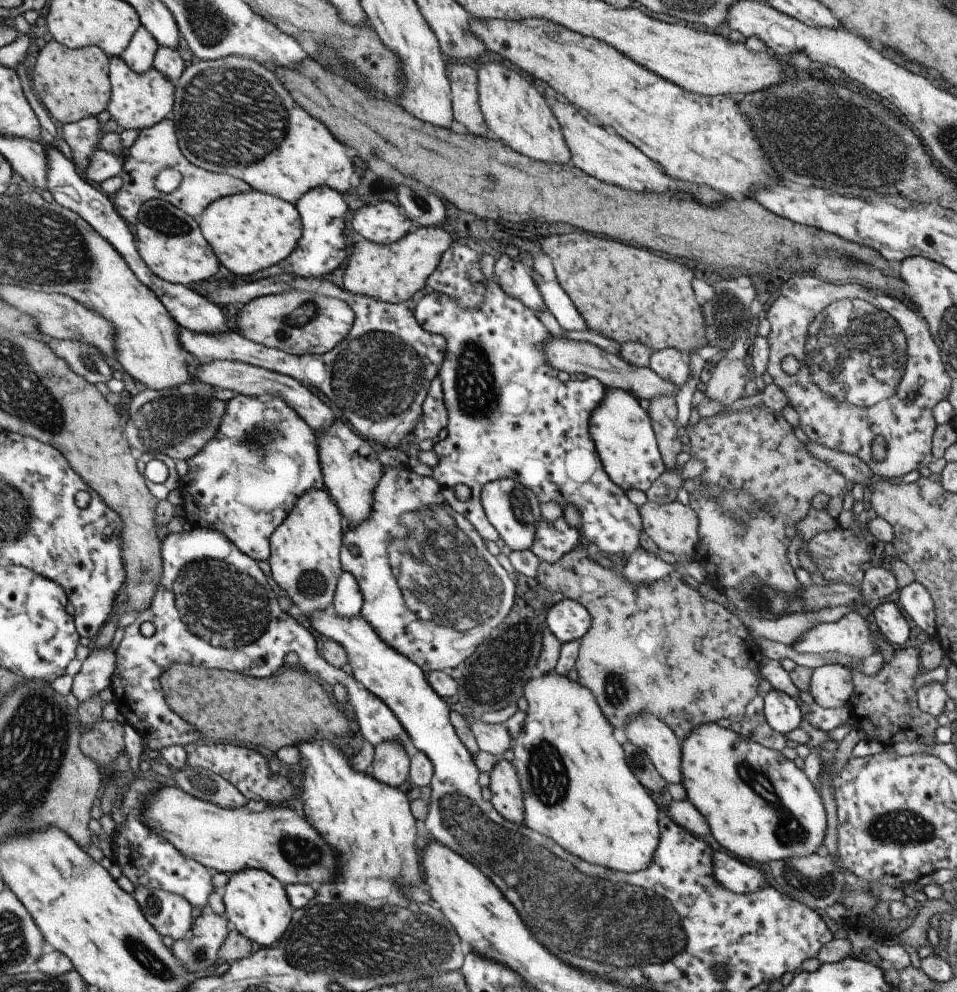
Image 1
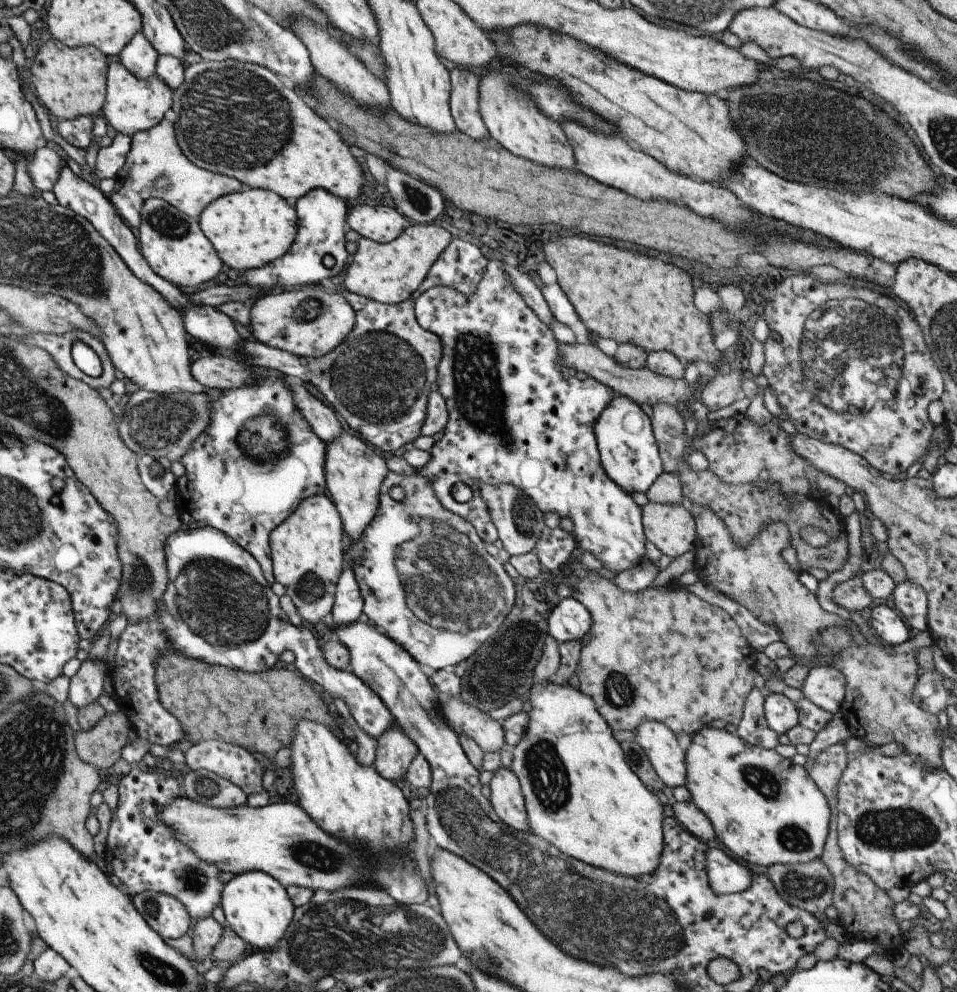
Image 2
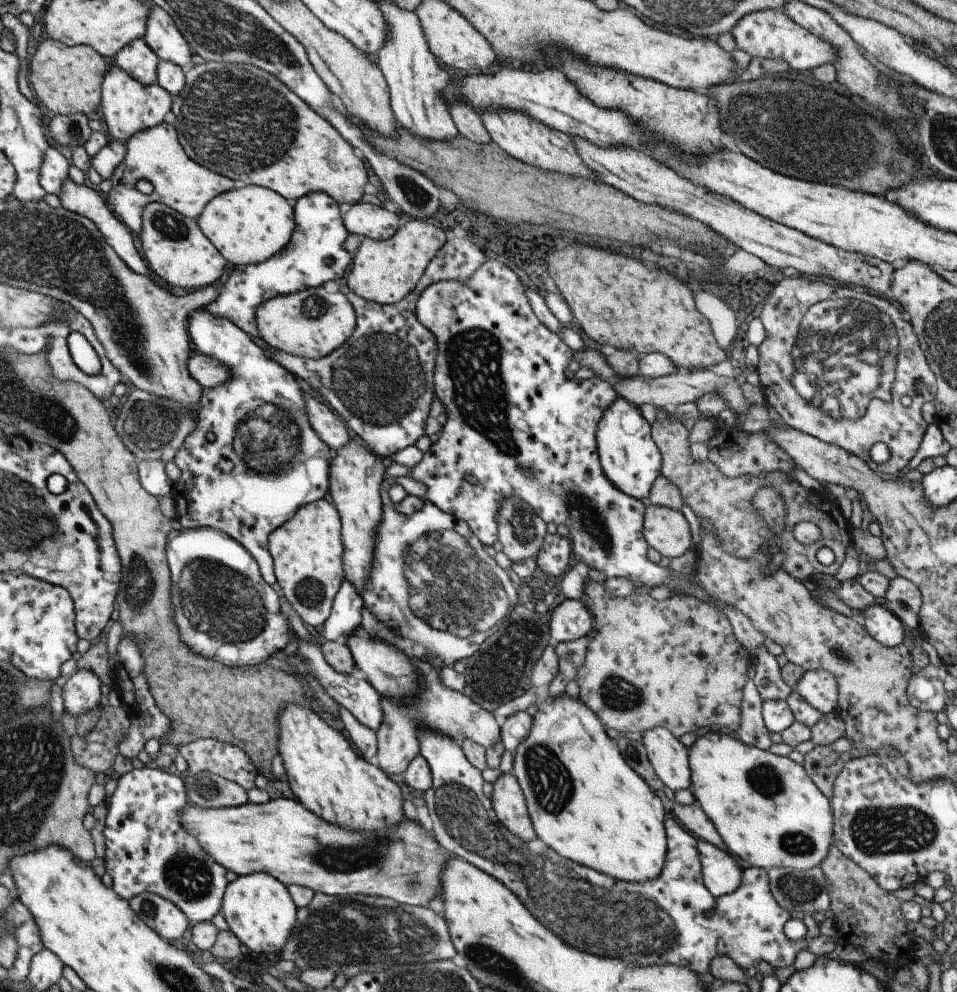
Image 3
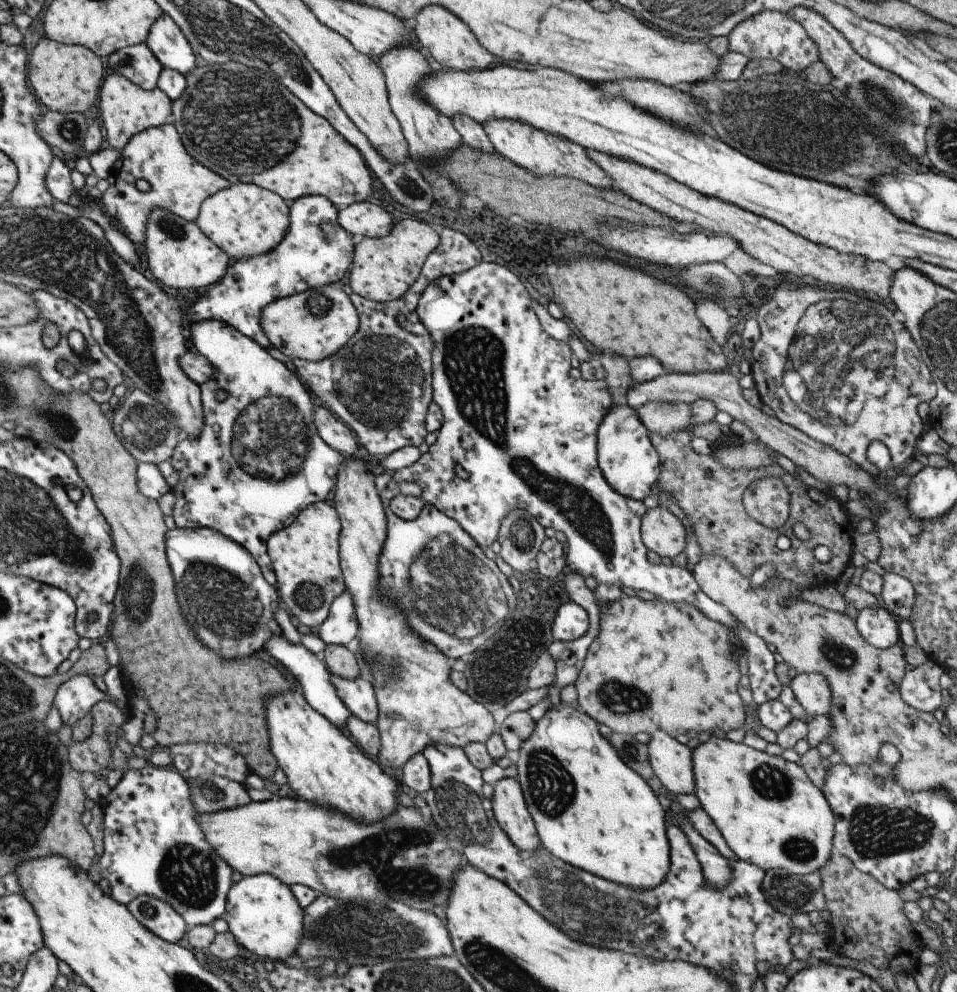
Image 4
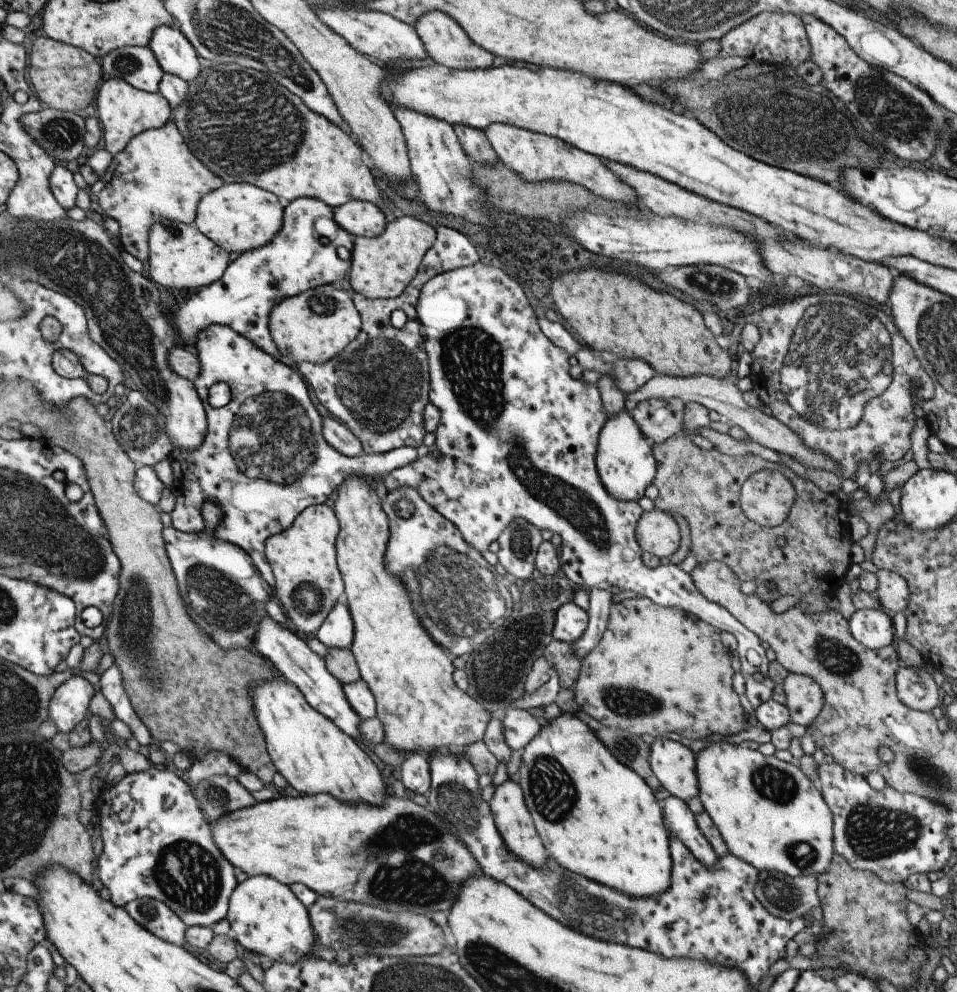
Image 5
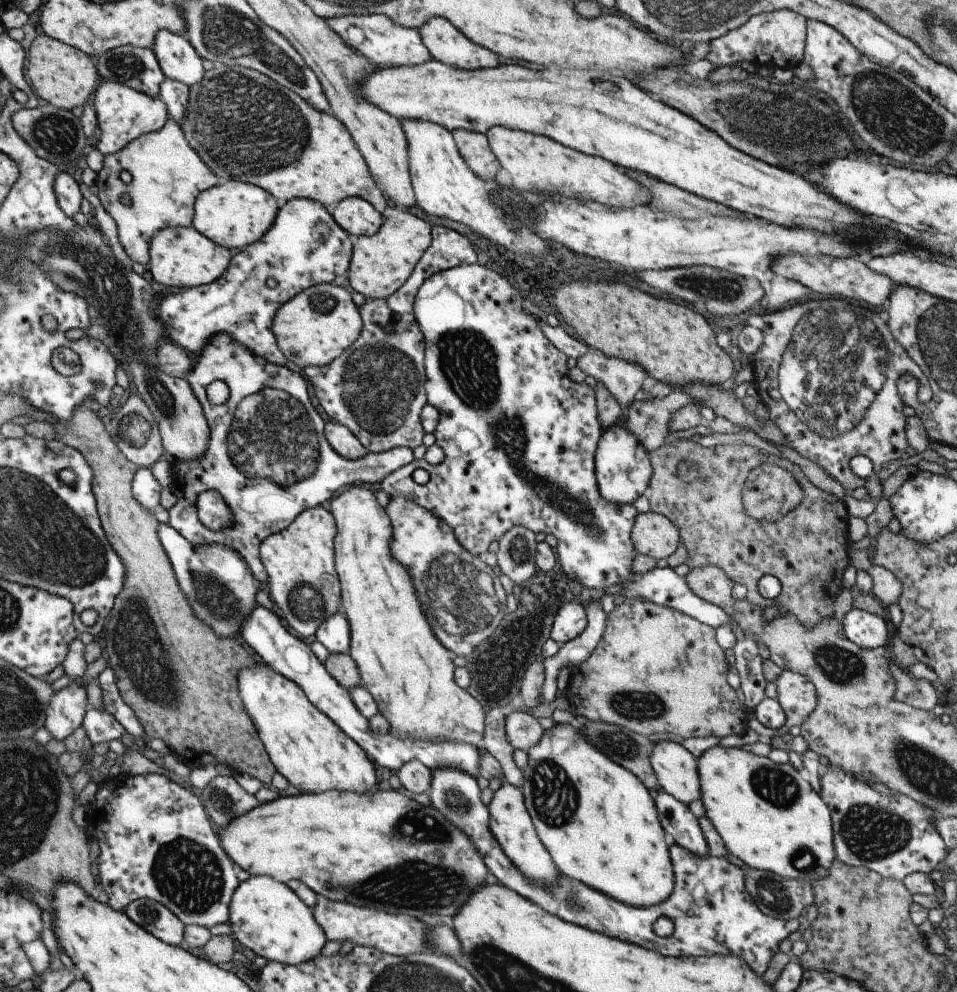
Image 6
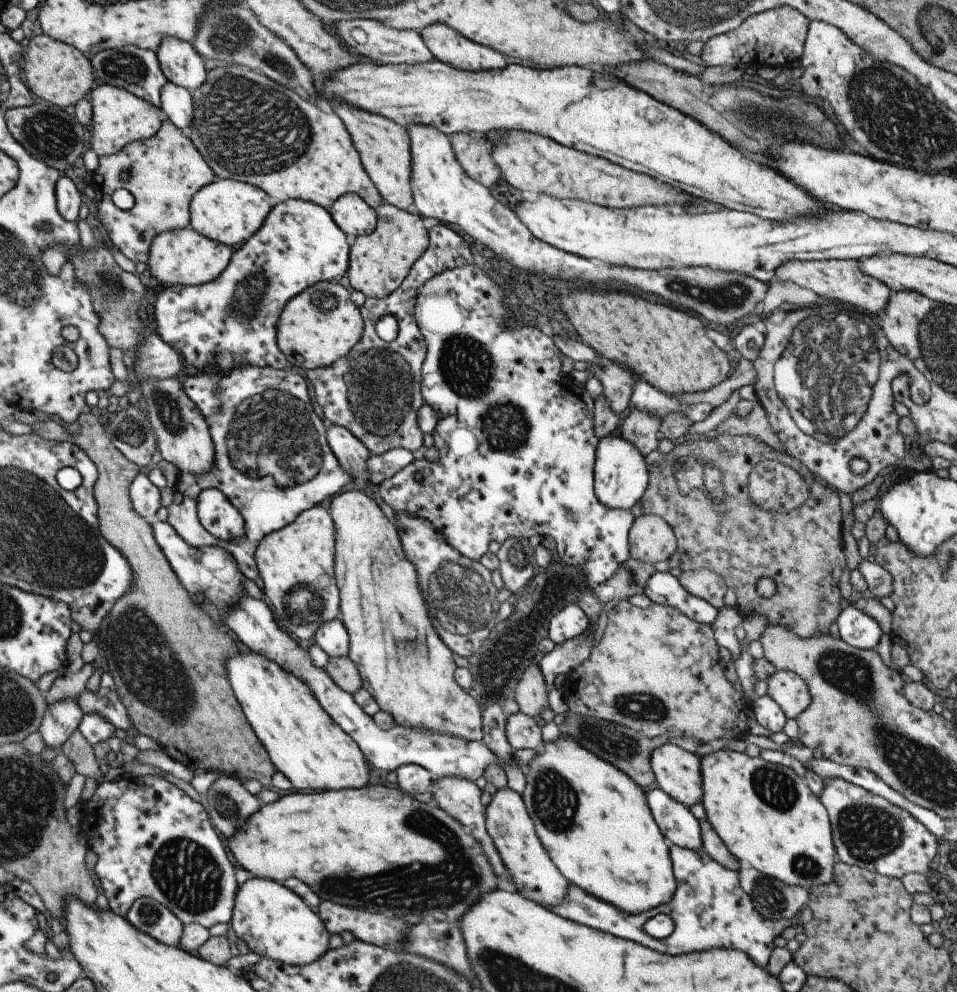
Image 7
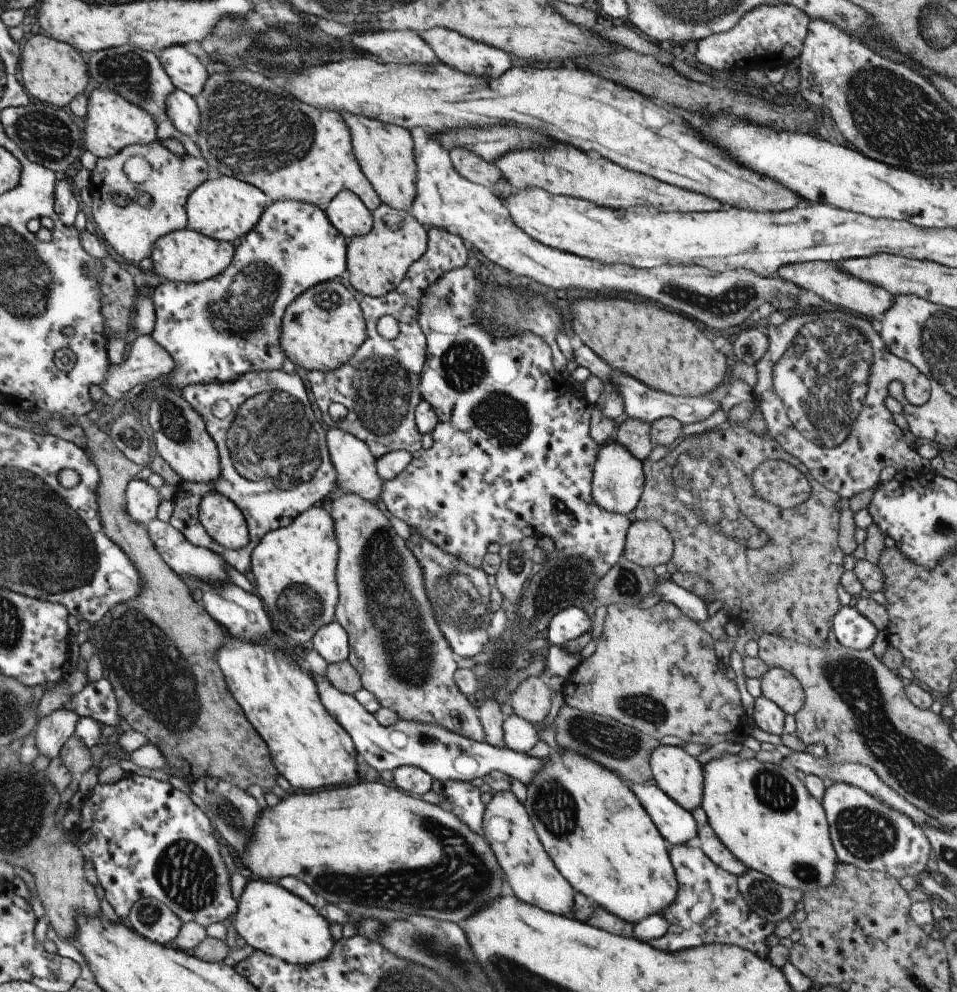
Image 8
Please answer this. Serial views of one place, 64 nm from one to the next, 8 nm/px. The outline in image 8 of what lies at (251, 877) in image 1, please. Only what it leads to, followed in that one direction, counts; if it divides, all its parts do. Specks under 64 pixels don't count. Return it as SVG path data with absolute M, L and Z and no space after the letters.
M248 881L232 916L237 934L255 951L295 965L309 965L326 958L335 942L327 920L308 902L286 890L278 881Z

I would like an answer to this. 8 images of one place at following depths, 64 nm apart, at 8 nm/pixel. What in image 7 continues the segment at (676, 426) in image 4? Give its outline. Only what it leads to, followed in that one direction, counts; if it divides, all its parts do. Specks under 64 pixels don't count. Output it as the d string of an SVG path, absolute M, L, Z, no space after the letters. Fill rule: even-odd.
M741 357L738 360L735 372L732 376L726 378L723 383L712 387L707 391L700 391L699 393L680 393L679 395L672 395L678 398L682 404L690 405L694 403L708 403L713 407L718 407L723 402L726 402L734 390L740 389L744 386L754 386L757 381L757 372L754 368L753 362L747 358ZM637 408L629 409L623 418L624 421L618 428L621 437L634 444L646 457L658 448L662 418Z

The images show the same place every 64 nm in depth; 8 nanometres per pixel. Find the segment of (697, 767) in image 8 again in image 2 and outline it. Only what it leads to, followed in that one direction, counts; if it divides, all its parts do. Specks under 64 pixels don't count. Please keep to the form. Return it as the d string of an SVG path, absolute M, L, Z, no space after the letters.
M642 722L633 730L635 740L645 751L665 786L685 786L687 770L685 751L678 743L677 734L664 723Z

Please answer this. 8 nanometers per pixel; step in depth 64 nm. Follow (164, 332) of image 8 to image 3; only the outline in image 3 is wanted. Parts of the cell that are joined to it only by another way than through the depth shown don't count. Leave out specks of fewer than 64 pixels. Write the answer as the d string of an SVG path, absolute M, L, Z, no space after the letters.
M318 191L293 202L293 209L295 227L287 246L264 262L237 267L220 288L220 296L200 308L210 311L214 316L230 319L257 342L260 342L255 321L258 305L278 295L320 287L327 280L342 278L352 262L349 252L344 248L349 232L343 223L345 207L342 204L329 194Z

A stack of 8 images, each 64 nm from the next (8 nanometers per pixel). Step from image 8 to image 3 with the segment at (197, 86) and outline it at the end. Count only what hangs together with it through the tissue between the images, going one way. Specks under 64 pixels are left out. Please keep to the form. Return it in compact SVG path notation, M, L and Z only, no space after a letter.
M151 1L143 39L160 59L175 62L182 68L192 65L193 52L176 23L163 8Z

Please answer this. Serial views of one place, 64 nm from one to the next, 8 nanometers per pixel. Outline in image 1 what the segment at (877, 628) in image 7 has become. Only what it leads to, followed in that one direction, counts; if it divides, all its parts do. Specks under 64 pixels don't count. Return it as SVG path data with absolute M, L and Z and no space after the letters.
M895 599L884 600L874 608L874 620L879 632L894 644L906 644L910 638L910 626Z

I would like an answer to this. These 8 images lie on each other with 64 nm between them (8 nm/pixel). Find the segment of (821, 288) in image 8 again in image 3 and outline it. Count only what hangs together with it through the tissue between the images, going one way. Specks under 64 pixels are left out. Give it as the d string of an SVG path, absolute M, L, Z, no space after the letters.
M582 137L571 138L583 164L600 181L640 202L665 206L707 224L740 249L764 260L772 270L794 268L804 276L818 276L822 270L826 270L830 274L829 279L833 278L845 285L863 286L868 290L874 290L876 294L886 294L886 290L891 288L895 269L889 262L839 249L799 230L776 223L742 206L733 198L690 182L662 161L657 161L650 153L643 153L627 146L601 147Z

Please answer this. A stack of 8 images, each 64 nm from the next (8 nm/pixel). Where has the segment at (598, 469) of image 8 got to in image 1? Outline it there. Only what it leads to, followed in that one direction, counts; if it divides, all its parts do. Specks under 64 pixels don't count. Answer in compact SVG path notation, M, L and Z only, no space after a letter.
M606 388L605 397L591 414L590 436L610 480L623 491L636 488L646 492L667 470L659 451L649 412L642 408L639 400L628 391Z

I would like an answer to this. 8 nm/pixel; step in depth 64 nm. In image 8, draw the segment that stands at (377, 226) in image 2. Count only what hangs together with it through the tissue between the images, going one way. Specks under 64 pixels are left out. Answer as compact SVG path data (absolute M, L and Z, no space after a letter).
M350 191L338 193L327 205L325 213L346 238L368 234L373 227L373 211L368 210L362 199Z

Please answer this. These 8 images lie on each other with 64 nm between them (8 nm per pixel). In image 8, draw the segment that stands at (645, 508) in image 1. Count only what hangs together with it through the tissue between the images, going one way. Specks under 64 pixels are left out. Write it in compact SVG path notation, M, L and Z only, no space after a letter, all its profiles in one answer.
M640 520L631 524L621 558L642 568L654 568L672 559L674 546L670 532L658 520Z

